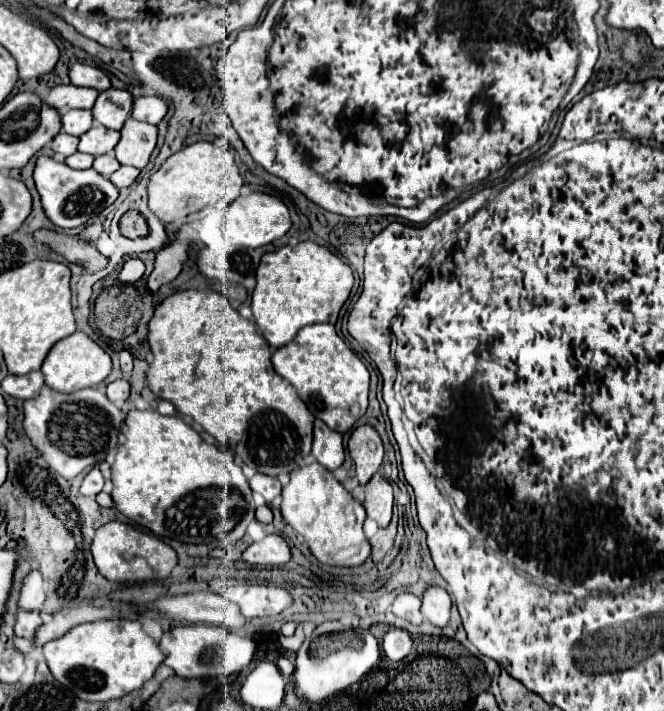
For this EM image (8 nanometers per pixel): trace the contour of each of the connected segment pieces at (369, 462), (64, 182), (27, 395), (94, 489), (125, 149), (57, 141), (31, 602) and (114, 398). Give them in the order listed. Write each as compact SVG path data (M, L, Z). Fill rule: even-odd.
M361 425L349 437L349 455L353 459L359 485L363 485L373 477L383 461L383 443L371 427ZM369 441L375 441L375 447L371 447Z
M51 157L37 159L33 179L35 179L35 187L41 195L41 205L43 205L45 215L49 217L49 221L53 225L57 225L61 229L71 229L71 227L79 227L79 225L87 223L97 213L101 213L105 207L109 207L119 195L117 187L109 179L99 175L95 169L77 171L77 169L67 167L65 163L57 163Z
M33 371L27 375L7 375L1 383L1 389L17 399L33 399L39 395L43 387L43 373L41 371Z
M93 467L93 469L85 475L85 479L83 479L83 483L81 483L81 495L95 497L101 489L103 489L103 475L101 475L99 467Z
M129 117L127 123L121 127L121 139L115 147L115 157L121 165L143 169L149 163L155 143L157 143L157 127Z
M59 133L59 135L53 139L51 149L53 149L53 153L59 153L59 155L63 155L63 157L69 157L69 155L73 155L73 153L77 151L77 143L79 143L77 137Z
M31 571L23 583L21 589L21 599L19 599L19 607L27 609L27 611L43 611L43 603L45 603L45 589L43 589L43 581L39 571Z
M117 379L107 385L107 397L111 403L121 407L129 399L129 383L127 379Z

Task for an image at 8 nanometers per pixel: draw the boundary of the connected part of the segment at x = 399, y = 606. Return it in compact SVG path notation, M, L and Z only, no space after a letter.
M401 593L401 595L397 595L397 599L393 603L393 613L397 617L403 617L403 619L411 621L413 625L421 625L423 615L421 615L419 607L421 607L421 599L419 597L415 597L411 593Z

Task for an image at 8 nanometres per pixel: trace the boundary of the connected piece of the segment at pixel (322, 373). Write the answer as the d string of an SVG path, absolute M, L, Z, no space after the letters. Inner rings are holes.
M307 325L299 329L293 341L275 349L271 363L287 379L307 409L333 431L345 433L367 409L369 371L343 343L333 325ZM357 407L357 409L355 409Z

